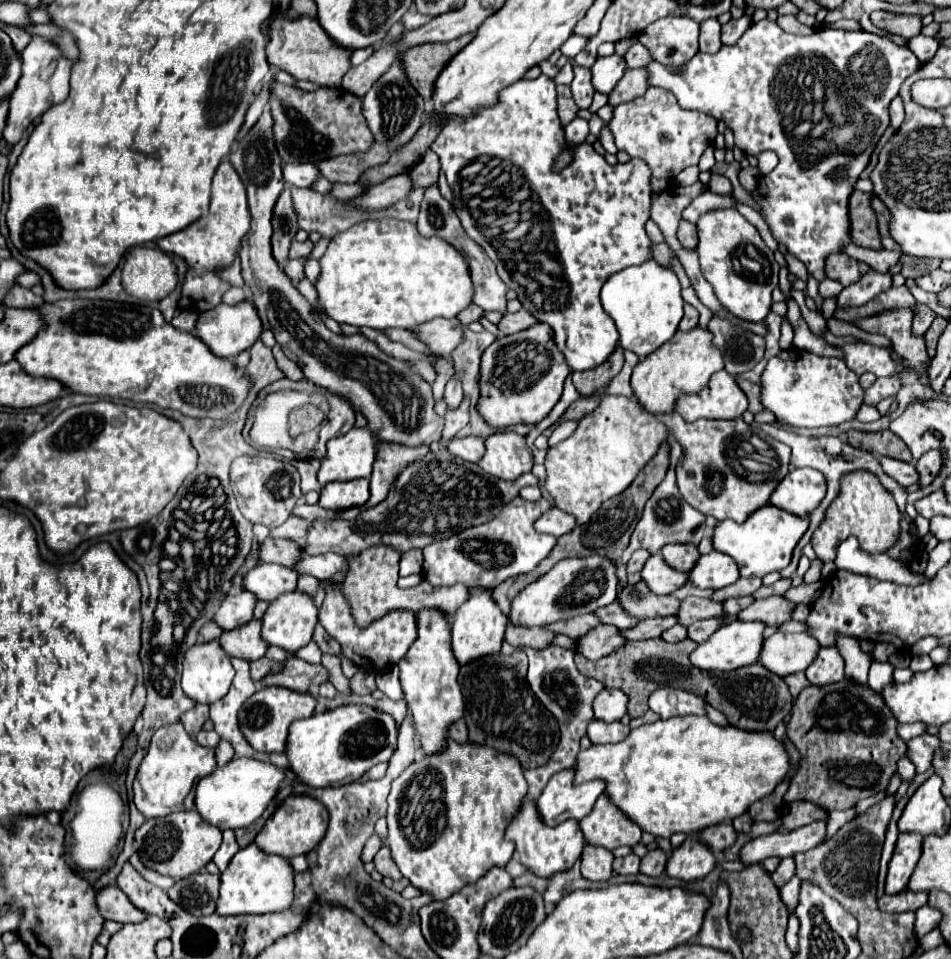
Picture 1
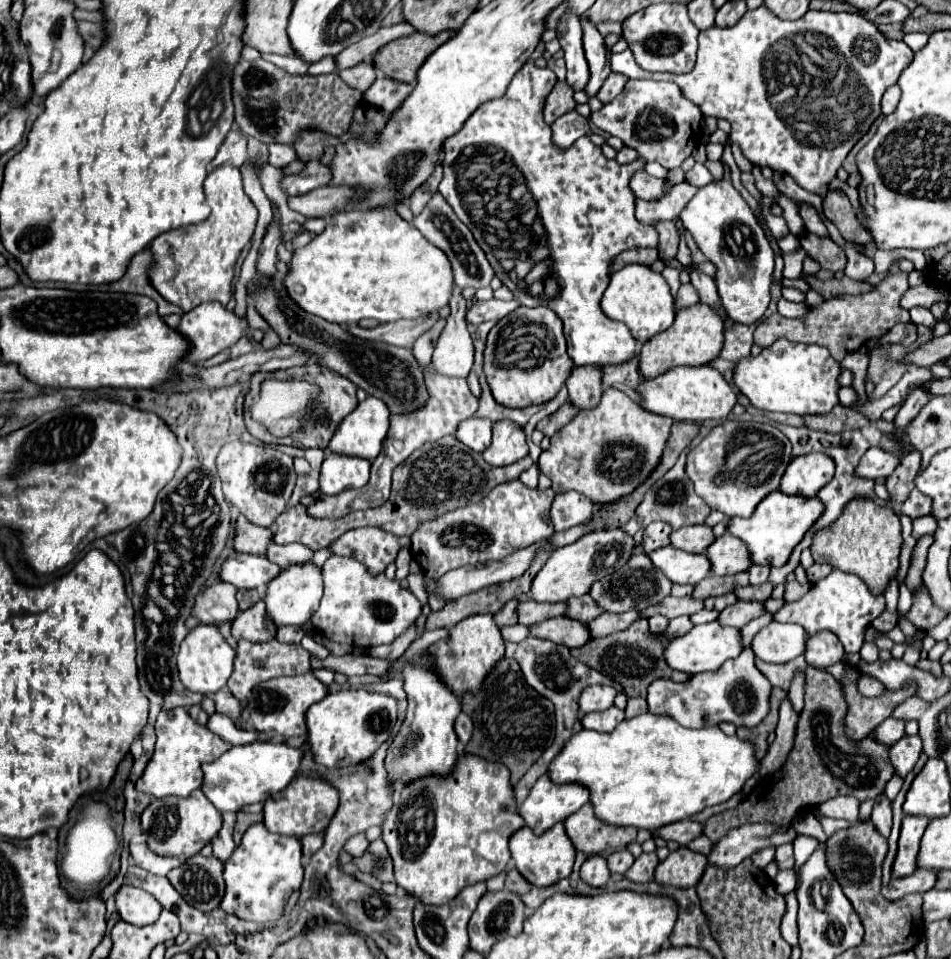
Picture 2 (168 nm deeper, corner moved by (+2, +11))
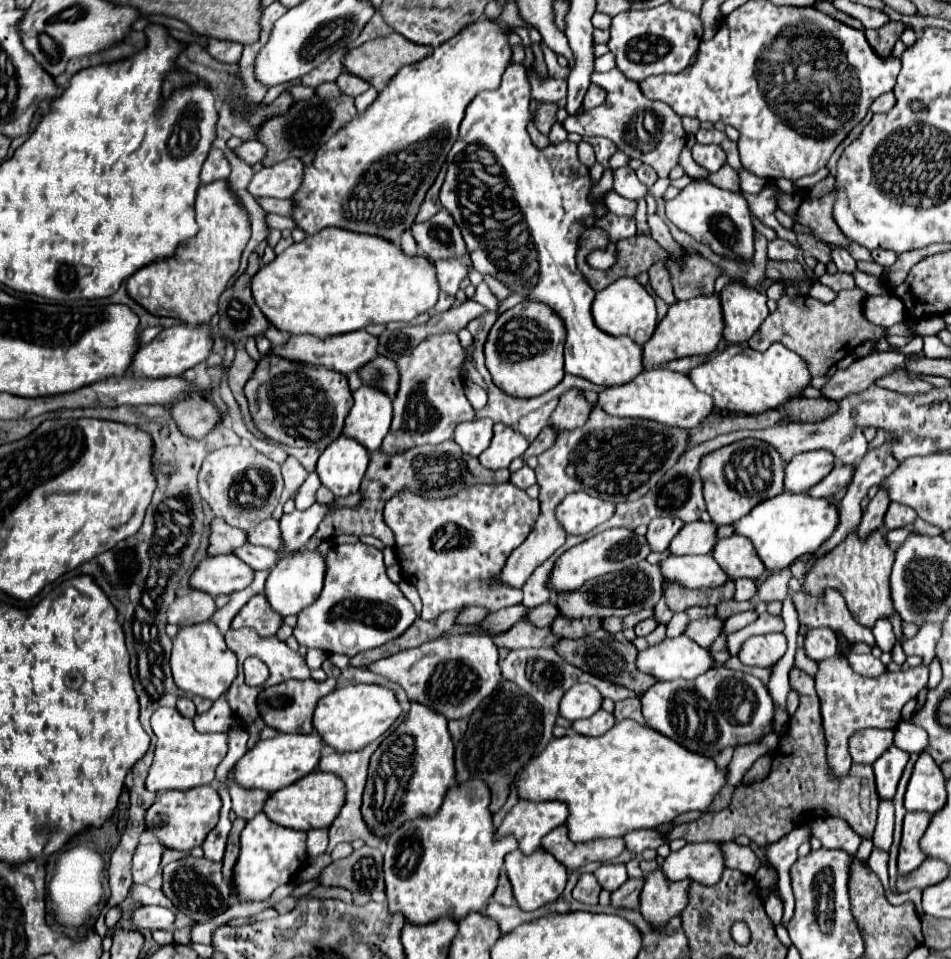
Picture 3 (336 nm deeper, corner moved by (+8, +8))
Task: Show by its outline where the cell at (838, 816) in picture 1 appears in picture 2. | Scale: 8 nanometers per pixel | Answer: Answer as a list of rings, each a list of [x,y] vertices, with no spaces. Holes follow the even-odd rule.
[[[799,835],[799,839],[793,841],[795,847],[795,871],[809,859],[809,855],[819,847],[821,843],[815,837],[807,837],[807,835]]]

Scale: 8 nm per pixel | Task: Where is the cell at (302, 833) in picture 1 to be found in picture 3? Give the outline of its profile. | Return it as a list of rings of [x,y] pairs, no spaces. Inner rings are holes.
[[[315,770],[313,774],[307,774],[301,778],[301,782],[293,782],[293,786],[287,786],[285,790],[277,790],[277,794],[271,794],[265,802],[263,812],[281,826],[293,828],[293,830],[313,830],[313,828],[329,828],[333,820],[337,818],[337,810],[341,810],[345,802],[345,786],[341,786],[341,778],[337,774]]]

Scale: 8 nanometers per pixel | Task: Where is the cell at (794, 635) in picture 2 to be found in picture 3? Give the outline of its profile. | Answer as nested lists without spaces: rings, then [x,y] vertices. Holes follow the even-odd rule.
[[[783,634],[751,636],[741,644],[739,660],[747,666],[773,666],[787,650],[787,638]]]

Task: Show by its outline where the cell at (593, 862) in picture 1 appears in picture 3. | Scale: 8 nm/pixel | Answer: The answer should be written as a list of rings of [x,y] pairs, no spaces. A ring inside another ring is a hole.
[[[583,874],[573,888],[573,898],[583,904],[597,904],[597,896],[601,892],[601,886],[597,884],[593,874]]]

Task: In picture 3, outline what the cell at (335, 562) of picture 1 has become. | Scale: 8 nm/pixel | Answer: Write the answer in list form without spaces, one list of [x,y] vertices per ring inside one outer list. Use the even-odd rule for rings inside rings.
[[[253,544],[239,546],[237,550],[233,550],[233,554],[253,570],[269,570],[277,564],[277,554],[263,546],[253,546]]]

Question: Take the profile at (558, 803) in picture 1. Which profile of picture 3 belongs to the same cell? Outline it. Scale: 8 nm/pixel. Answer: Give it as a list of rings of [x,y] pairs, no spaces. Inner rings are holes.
[[[519,800],[497,828],[497,838],[515,836],[523,854],[539,848],[539,842],[553,828],[565,824],[567,806],[561,802],[525,802]]]

